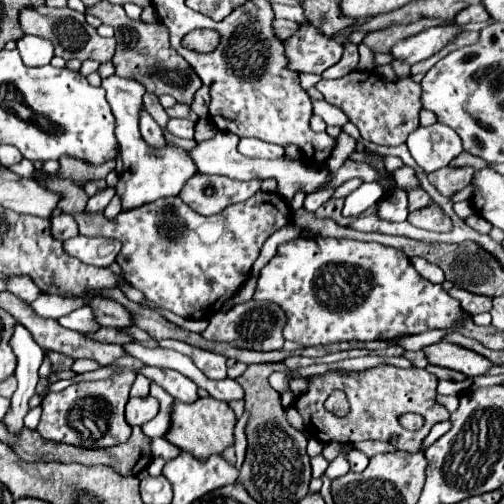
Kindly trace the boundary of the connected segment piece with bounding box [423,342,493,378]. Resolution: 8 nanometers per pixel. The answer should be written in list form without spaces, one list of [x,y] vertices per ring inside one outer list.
[[[437,342],[437,344],[431,344],[423,350],[427,352],[429,364],[457,370],[469,378],[471,376],[483,376],[493,366],[491,362],[487,362],[487,358],[483,358],[471,350],[465,350],[461,346],[447,344],[447,342]]]

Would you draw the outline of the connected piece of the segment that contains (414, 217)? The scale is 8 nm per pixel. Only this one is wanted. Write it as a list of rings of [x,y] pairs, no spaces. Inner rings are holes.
[[[433,202],[425,208],[409,212],[409,222],[417,228],[425,228],[431,232],[447,232],[451,230],[451,218]]]

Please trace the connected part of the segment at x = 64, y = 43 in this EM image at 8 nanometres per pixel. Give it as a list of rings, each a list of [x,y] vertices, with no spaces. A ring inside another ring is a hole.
[[[29,8],[21,12],[21,28],[25,34],[33,34],[33,36],[41,36],[47,38],[55,44],[57,54],[63,60],[97,60],[97,62],[109,62],[115,54],[115,38],[103,38],[97,34],[97,30],[93,26],[89,26],[85,22],[85,14],[75,12],[71,8]]]

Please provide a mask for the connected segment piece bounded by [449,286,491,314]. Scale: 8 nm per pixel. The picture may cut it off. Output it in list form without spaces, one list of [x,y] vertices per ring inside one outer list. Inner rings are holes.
[[[451,288],[449,290],[451,298],[459,300],[461,308],[467,312],[467,314],[479,314],[479,312],[489,312],[491,310],[491,298],[487,296],[477,296],[477,294],[471,294],[467,290],[459,290],[459,288]]]

